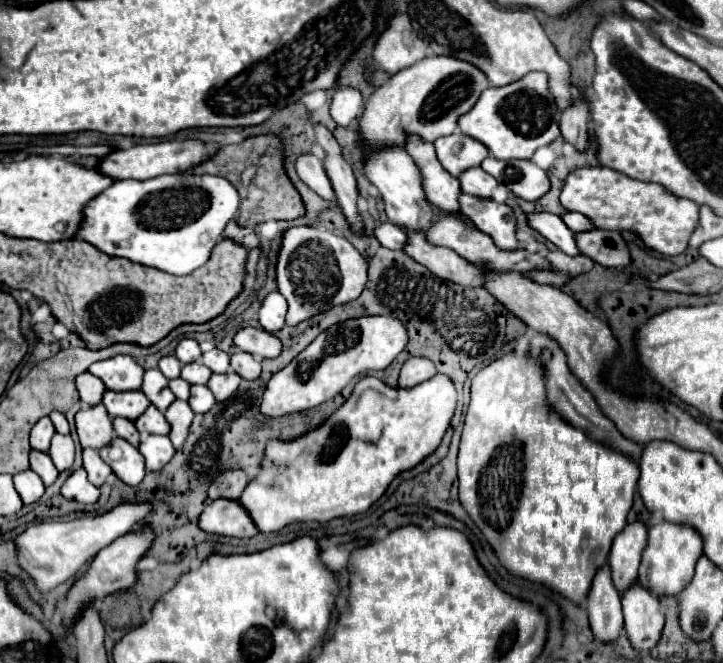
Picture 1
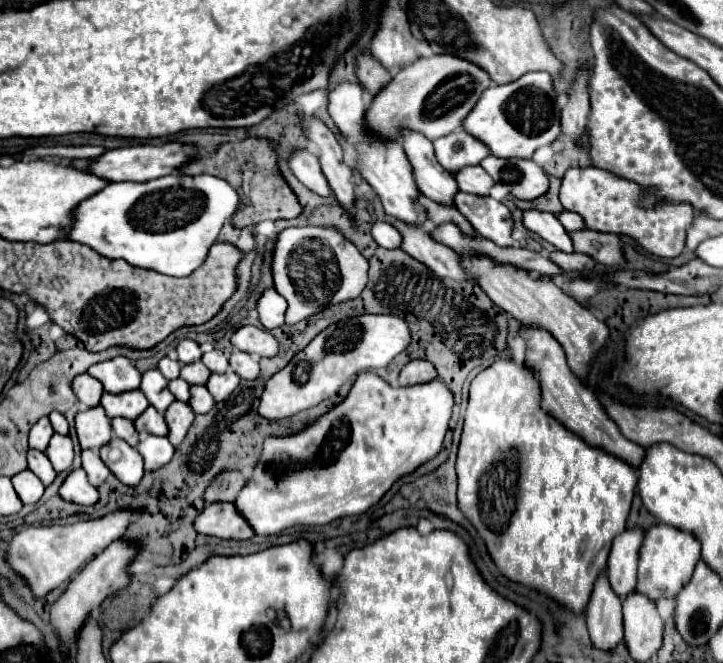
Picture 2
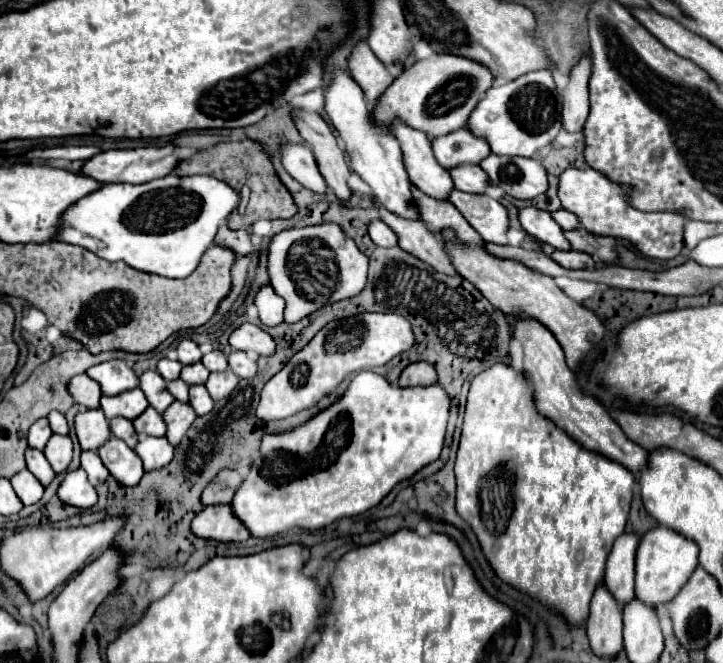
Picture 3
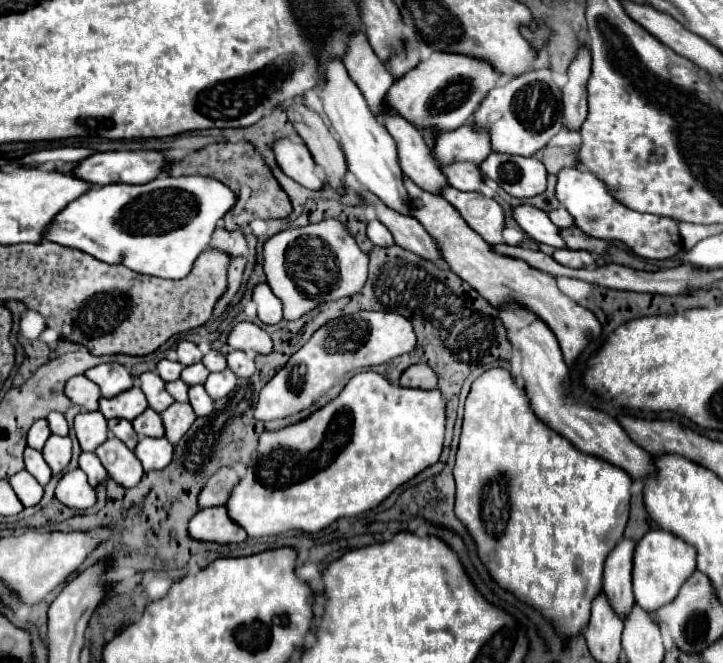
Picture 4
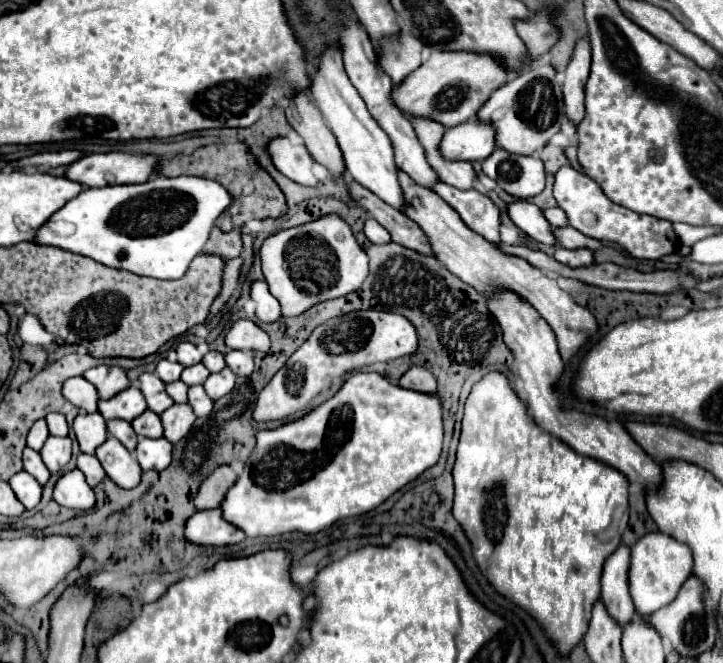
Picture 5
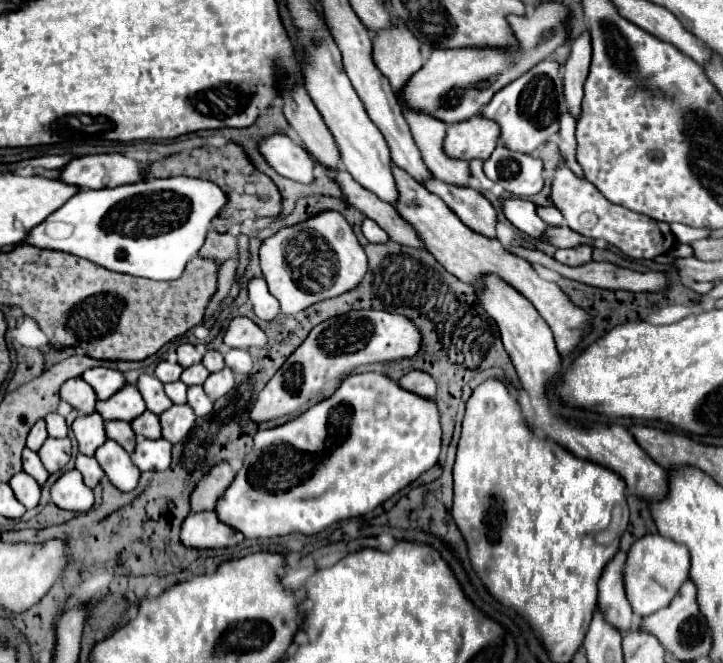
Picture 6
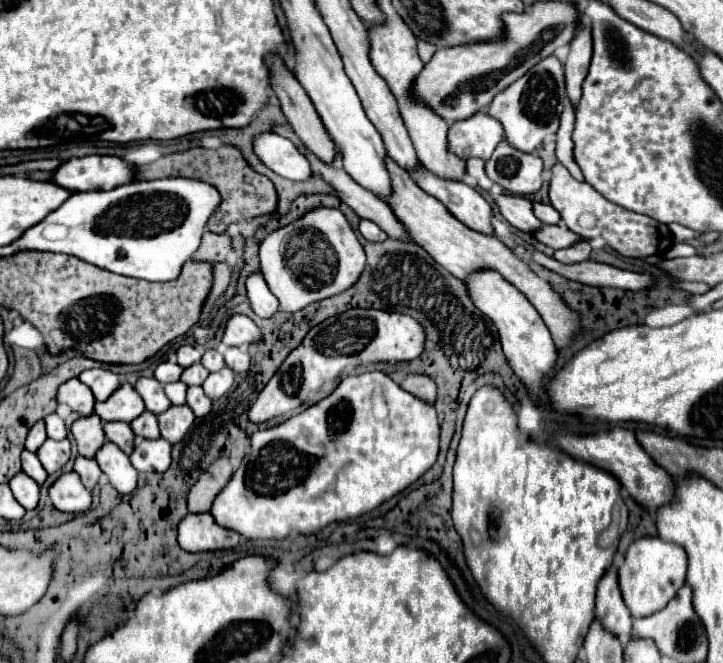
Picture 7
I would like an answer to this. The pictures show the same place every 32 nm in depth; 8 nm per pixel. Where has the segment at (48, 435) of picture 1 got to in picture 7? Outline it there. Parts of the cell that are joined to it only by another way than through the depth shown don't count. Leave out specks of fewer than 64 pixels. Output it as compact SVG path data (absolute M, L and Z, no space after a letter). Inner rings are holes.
M40 420L40 422L36 422L36 424L32 426L32 430L30 430L28 438L26 438L26 448L28 448L30 452L36 452L36 450L44 444L46 438L48 438L48 436L46 436L46 428L44 428L44 422Z

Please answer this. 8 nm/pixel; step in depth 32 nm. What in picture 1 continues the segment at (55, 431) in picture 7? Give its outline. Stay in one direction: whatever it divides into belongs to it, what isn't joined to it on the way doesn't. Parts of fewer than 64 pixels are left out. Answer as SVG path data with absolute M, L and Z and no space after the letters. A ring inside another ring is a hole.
M52 412L50 420L52 420L52 424L54 424L54 428L56 428L58 434L70 434L68 420L66 420L66 416L62 412Z

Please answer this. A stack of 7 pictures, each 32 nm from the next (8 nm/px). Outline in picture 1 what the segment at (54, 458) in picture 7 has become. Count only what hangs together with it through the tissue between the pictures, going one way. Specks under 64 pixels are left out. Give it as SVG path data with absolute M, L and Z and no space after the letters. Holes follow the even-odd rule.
M54 434L52 446L50 446L50 450L48 450L48 456L52 458L54 466L56 466L60 472L72 468L72 464L74 464L74 440L72 440L72 436Z

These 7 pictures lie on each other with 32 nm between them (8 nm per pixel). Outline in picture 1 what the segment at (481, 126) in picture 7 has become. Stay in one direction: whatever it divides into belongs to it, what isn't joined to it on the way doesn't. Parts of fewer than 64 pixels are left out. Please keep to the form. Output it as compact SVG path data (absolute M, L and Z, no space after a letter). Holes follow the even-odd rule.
M462 132L442 136L434 142L434 146L440 164L454 178L460 178L460 172L466 172L468 168L480 166L482 160L488 156L488 148L484 144Z

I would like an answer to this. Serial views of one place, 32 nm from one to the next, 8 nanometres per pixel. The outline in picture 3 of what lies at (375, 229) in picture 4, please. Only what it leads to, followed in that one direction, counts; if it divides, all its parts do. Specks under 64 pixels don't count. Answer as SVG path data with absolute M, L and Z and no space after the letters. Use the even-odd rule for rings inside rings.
M372 220L370 228L368 228L368 234L374 240L374 244L378 244L382 248L394 248L394 246L398 246L396 244L396 234L382 220Z

